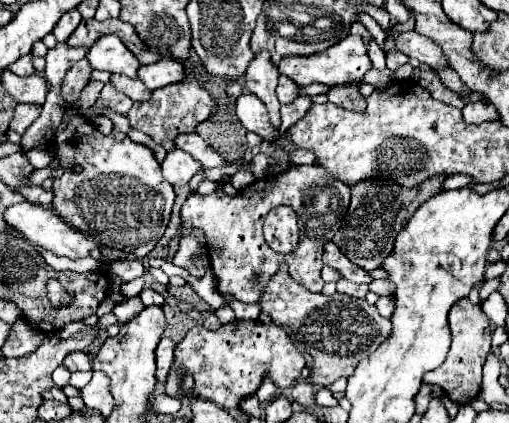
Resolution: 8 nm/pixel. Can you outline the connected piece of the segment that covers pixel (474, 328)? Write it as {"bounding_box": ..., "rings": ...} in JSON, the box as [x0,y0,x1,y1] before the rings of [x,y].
{"bounding_box":[424,298,492,404],"rings":[[[468,298],[458,300],[448,314],[450,330],[452,330],[452,346],[441,366],[432,372],[426,372],[424,382],[436,384],[444,390],[444,394],[456,402],[456,404],[468,404],[472,402],[480,392],[482,382],[482,370],[486,360],[486,354],[491,349],[492,331],[490,320],[482,310],[482,304],[472,304]]]}

